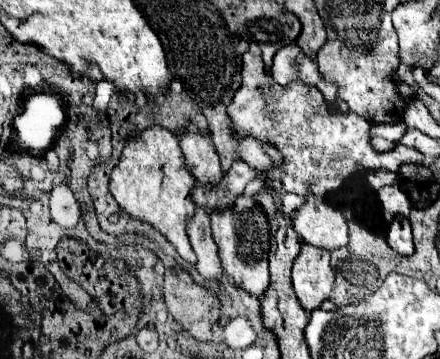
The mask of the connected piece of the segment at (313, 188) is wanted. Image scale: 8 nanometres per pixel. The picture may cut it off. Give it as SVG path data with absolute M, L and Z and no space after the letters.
M249 44L249 50L243 54L241 74L243 74L243 86L235 92L233 104L227 108L229 118L233 122L237 136L253 134L259 140L269 140L269 144L275 144L275 148L283 154L285 170L283 172L273 170L271 176L273 176L273 180L279 180L287 192L295 192L299 196L309 196L309 194L325 196L325 194L337 190L343 184L343 180L349 178L359 166L367 168L367 170L385 168L385 170L397 172L401 168L401 164L421 164L423 162L423 156L417 150L407 148L403 144L397 144L395 150L391 150L391 152L383 152L383 154L375 152L369 144L369 126L371 124L353 112L343 114L337 108L333 108L333 104L327 104L317 88L307 86L303 82L293 82L287 88L279 86L269 74L263 72L261 50L257 44Z

